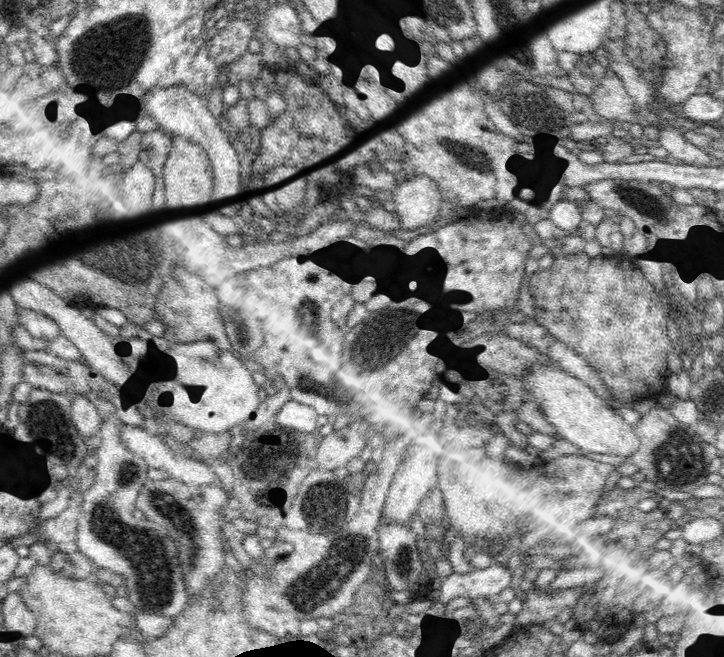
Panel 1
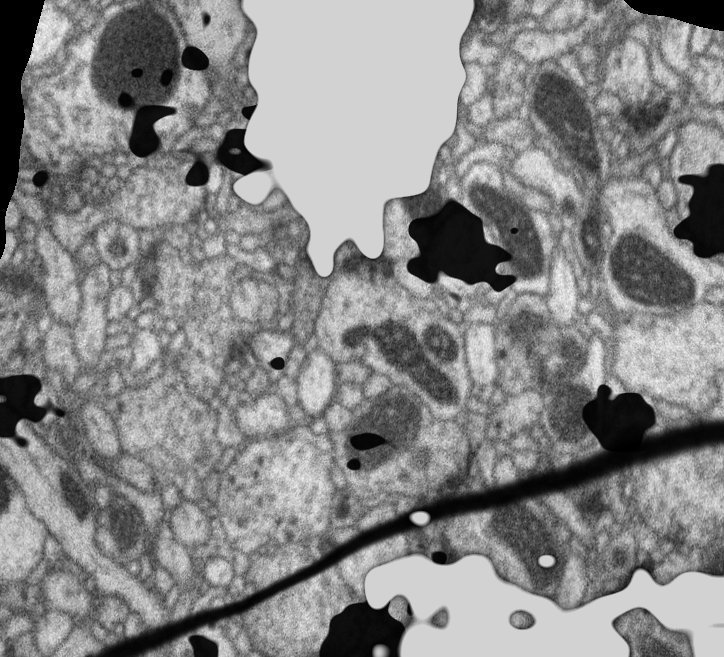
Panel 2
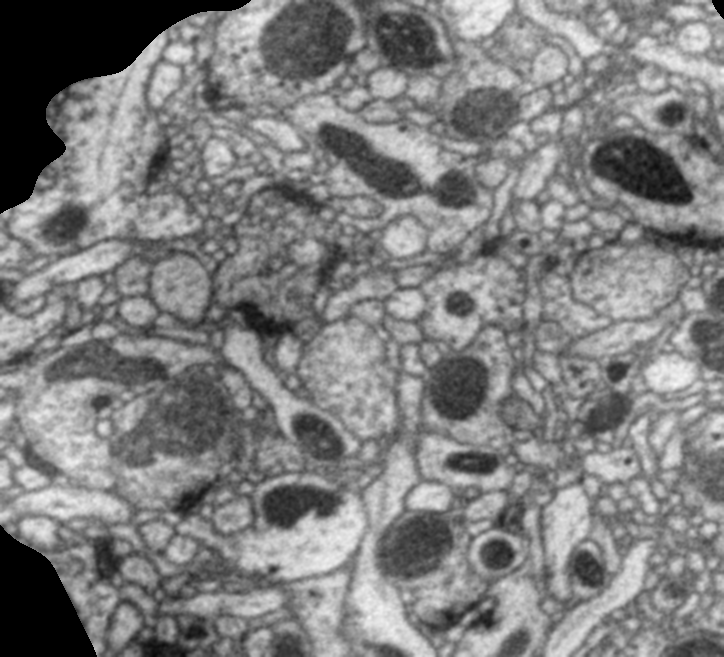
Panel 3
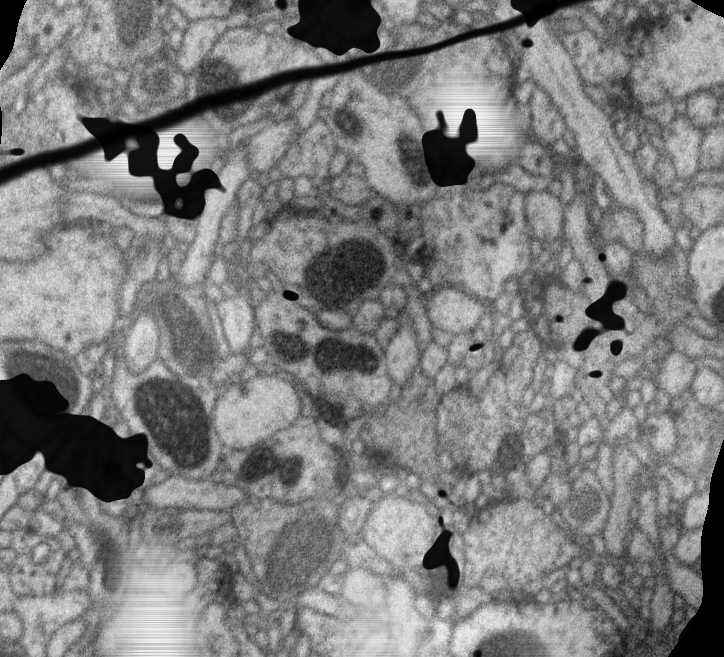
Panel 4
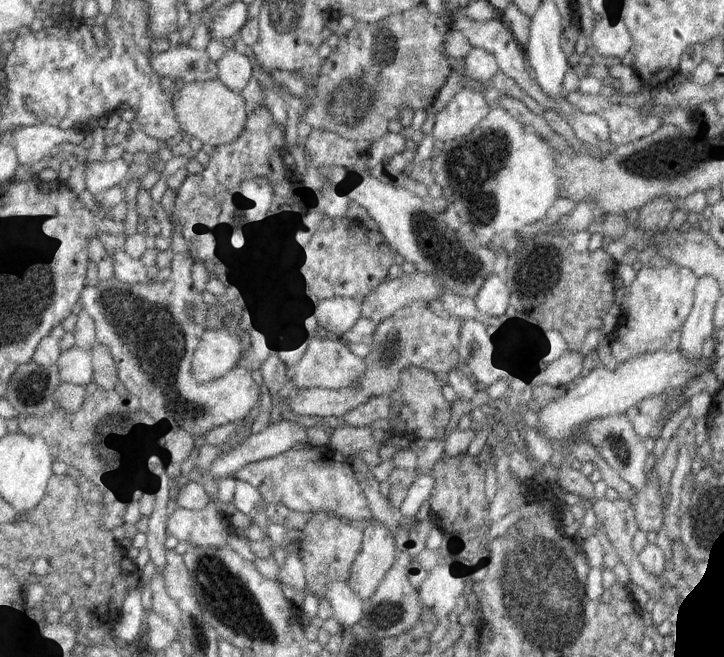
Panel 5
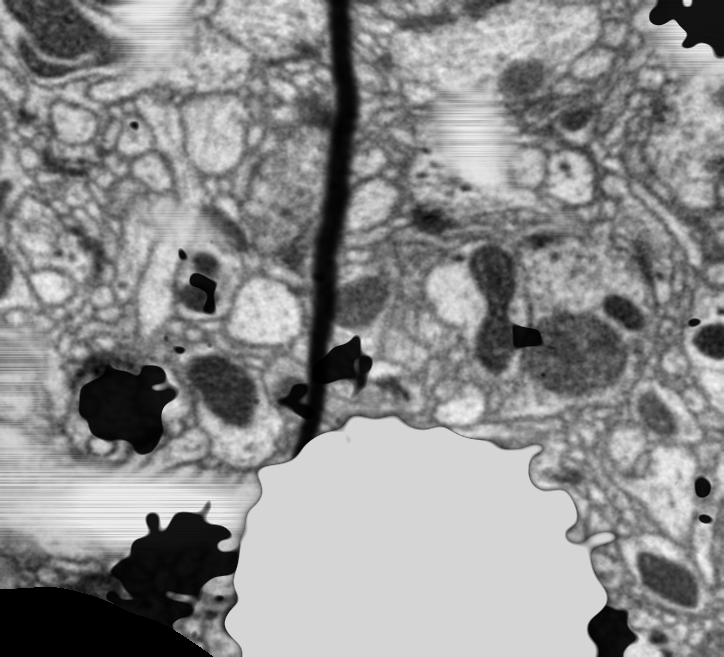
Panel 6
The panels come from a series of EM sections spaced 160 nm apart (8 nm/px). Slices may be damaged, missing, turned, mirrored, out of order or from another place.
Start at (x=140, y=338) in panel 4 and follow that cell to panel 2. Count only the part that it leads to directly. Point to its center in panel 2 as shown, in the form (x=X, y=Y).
(x=563, y=291)

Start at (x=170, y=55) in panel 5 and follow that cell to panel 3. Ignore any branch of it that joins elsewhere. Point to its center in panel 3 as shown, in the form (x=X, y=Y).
(x=130, y=276)

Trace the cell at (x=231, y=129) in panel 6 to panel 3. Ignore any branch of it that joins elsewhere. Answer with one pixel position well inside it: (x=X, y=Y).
(x=177, y=284)

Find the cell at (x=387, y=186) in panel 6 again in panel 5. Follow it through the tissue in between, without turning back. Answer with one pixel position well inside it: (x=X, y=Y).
(x=218, y=351)

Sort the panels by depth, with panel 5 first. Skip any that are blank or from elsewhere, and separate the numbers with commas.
5, 3, 1, 2, 4, 6

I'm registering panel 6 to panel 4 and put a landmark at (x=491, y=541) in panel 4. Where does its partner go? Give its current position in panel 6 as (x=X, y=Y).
(x=253, y=28)

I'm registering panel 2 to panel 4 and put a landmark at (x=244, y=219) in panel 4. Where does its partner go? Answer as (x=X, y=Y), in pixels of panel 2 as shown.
(x=474, y=466)

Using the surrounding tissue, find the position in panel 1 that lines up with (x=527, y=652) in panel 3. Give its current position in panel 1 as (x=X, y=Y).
(x=307, y=612)

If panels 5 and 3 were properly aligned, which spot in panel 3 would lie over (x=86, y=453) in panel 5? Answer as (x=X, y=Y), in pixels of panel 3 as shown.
(x=480, y=80)

